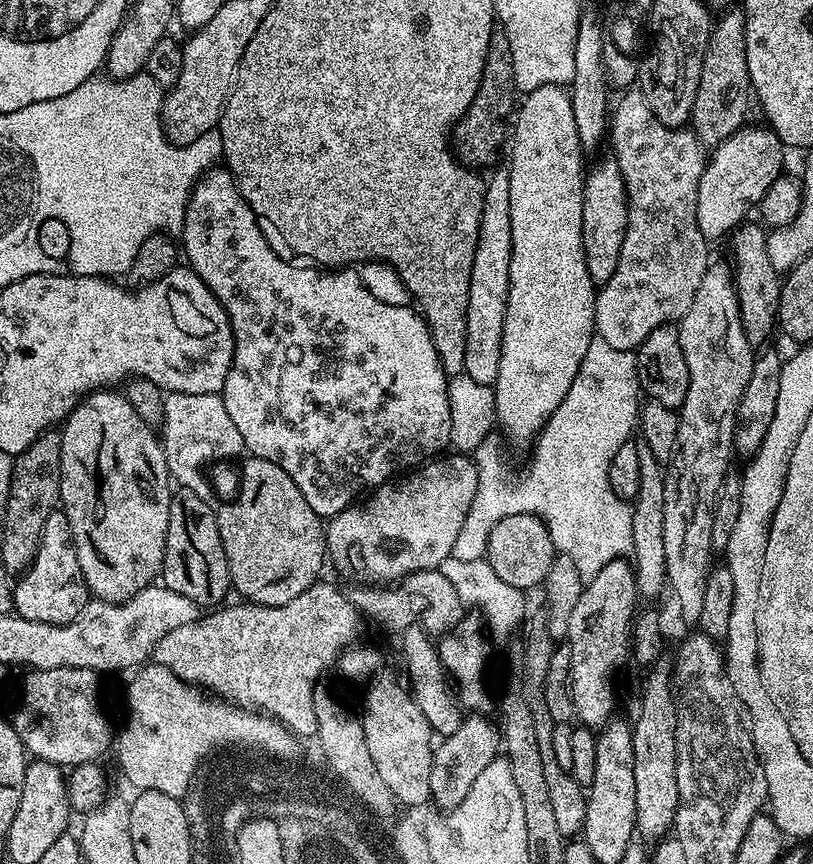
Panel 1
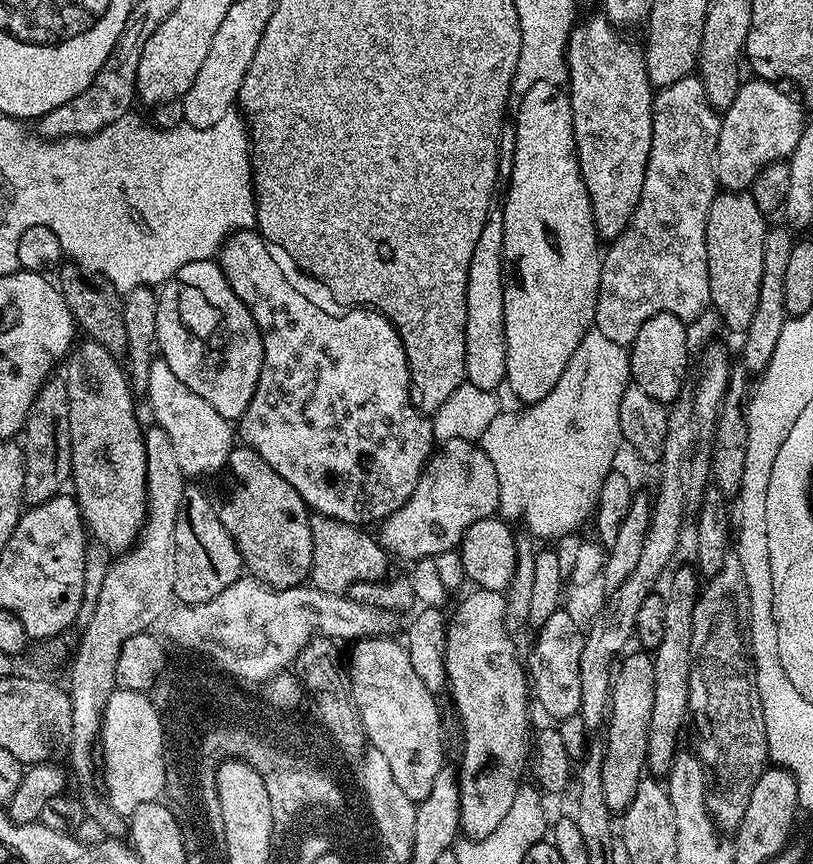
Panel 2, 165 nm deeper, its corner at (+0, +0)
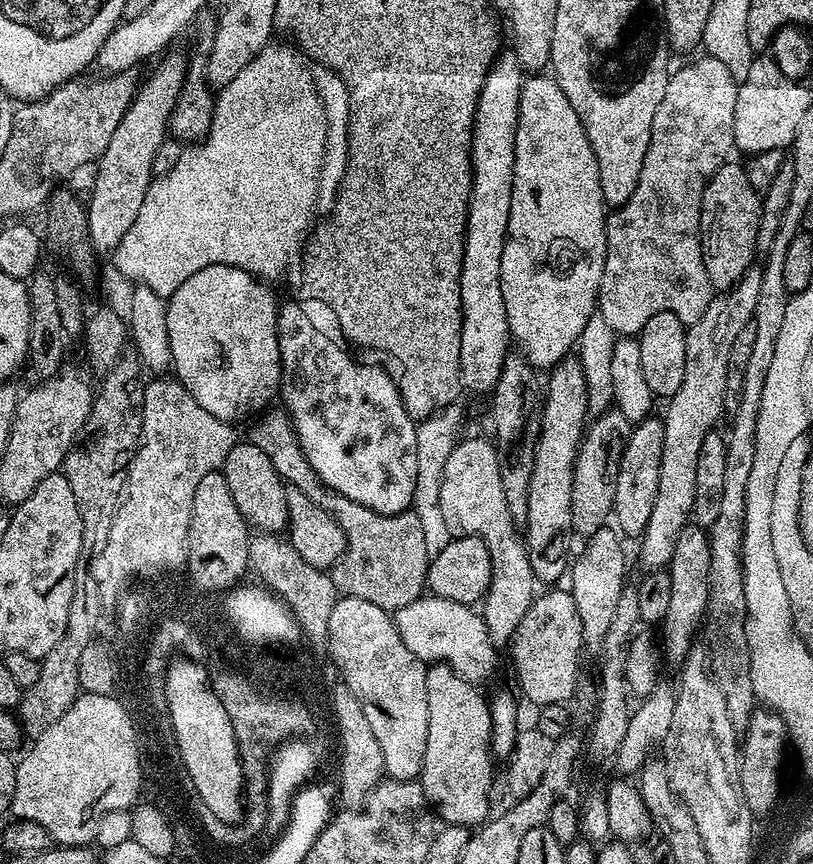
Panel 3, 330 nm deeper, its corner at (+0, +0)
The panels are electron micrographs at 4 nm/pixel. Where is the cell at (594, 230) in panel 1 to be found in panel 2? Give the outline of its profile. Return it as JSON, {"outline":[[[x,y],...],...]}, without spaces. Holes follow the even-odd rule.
{"outline":[[[603,14],[581,19],[573,27],[568,39],[568,78],[566,85],[576,155],[580,157],[580,173],[590,194],[590,206],[596,234],[601,241],[617,240],[629,222],[634,218],[634,210],[642,198],[642,182],[646,174],[646,162],[652,141],[652,97],[654,89],[648,81],[648,71],[644,61],[644,48],[627,40],[625,33],[610,23]]]}

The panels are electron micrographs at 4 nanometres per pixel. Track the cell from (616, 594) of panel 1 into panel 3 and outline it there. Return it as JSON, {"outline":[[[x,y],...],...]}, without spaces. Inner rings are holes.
{"outline":[[[653,414],[632,426],[632,433],[624,447],[622,466],[618,470],[618,482],[614,486],[612,516],[615,527],[625,537],[643,536],[646,522],[650,522],[650,514],[654,511],[654,502],[658,498],[658,474],[662,474],[663,437],[664,421],[659,415]]]}

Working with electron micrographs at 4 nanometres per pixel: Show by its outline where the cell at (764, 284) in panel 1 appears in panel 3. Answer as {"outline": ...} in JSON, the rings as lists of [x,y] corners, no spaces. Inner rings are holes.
{"outline":[[[726,162],[710,178],[706,190],[702,194],[702,210],[700,211],[700,241],[702,242],[702,258],[706,266],[706,274],[710,278],[713,289],[717,293],[727,292],[746,274],[746,270],[753,267],[758,256],[756,239],[758,238],[758,226],[760,225],[760,201],[761,193],[750,186],[750,178],[746,178],[744,164],[732,164]]]}

